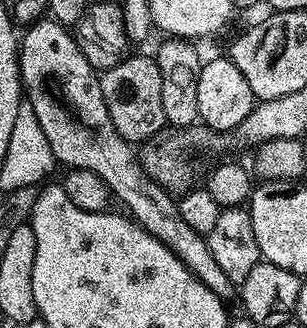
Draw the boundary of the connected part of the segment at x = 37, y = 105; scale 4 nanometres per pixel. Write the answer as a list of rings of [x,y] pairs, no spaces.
[[[38,20],[33,25],[27,25],[24,32],[26,35],[21,35],[18,52],[18,69],[22,75],[24,98],[29,102],[32,112],[36,112],[40,128],[44,128],[44,136],[48,139],[48,145],[52,147],[55,163],[62,165],[63,162],[70,170],[96,172],[96,176],[104,180],[111,195],[115,199],[119,198],[127,206],[125,209],[129,217],[139,226],[143,226],[156,240],[160,240],[160,244],[172,251],[218,298],[229,300],[233,294],[235,297],[236,284],[228,280],[220,264],[216,264],[205,237],[185,222],[184,216],[180,216],[180,208],[171,191],[165,190],[148,176],[135,147],[124,141],[120,132],[116,132],[116,124],[112,124],[112,116],[108,116],[108,104],[104,104],[104,92],[100,92],[99,71],[94,70],[92,64],[88,64],[84,52],[78,47],[77,37],[67,27],[53,20]]]

